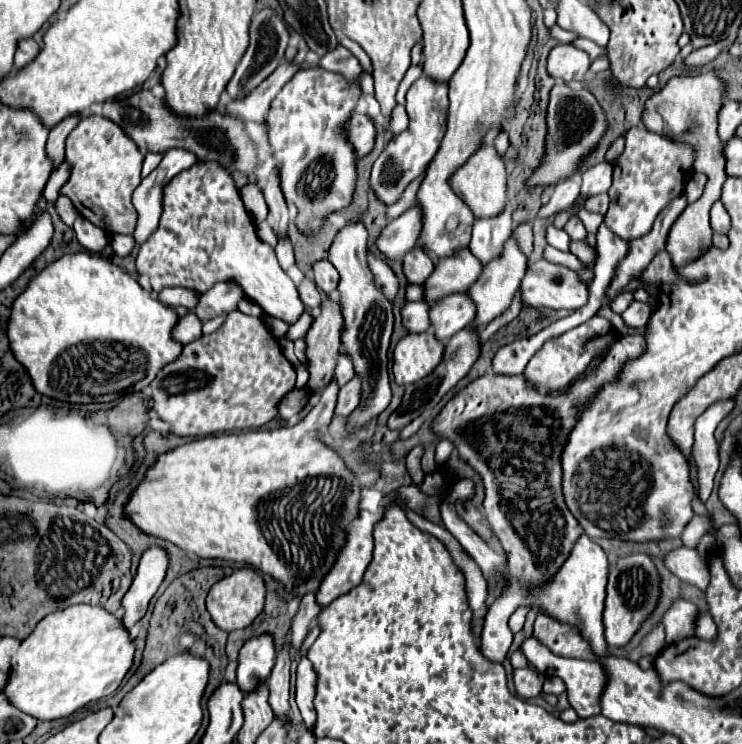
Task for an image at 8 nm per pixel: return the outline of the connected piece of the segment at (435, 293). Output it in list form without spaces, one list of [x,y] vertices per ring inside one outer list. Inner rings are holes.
[[[469,249],[459,251],[455,257],[437,259],[433,273],[423,283],[423,301],[427,301],[427,305],[433,305],[447,295],[467,291],[467,287],[481,275],[481,267],[483,265],[479,259],[475,259],[475,255],[471,255]]]

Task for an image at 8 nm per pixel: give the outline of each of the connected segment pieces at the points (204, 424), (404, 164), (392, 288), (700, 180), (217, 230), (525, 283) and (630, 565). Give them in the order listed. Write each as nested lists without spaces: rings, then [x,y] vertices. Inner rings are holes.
[[[233,311],[227,315],[223,325],[211,333],[183,345],[183,355],[175,363],[167,363],[159,377],[151,383],[151,399],[157,415],[171,425],[173,435],[181,437],[205,437],[225,431],[257,429],[277,415],[277,403],[295,387],[295,369],[289,359],[281,353],[277,339],[271,335],[263,319]]]
[[[421,77],[409,87],[405,101],[407,101],[405,109],[409,115],[409,127],[403,133],[395,135],[387,143],[383,153],[373,163],[371,181],[369,181],[377,201],[381,201],[387,207],[393,205],[395,201],[399,201],[403,191],[407,189],[407,185],[425,171],[425,167],[433,159],[435,151],[439,149],[439,143],[441,143],[445,129],[447,129],[447,107],[449,107],[447,83],[437,83],[437,81],[431,81],[429,77]],[[431,101],[437,101],[439,107],[433,109]]]
[[[369,255],[369,267],[371,267],[373,275],[375,275],[377,287],[385,293],[385,297],[389,301],[393,301],[393,297],[397,295],[397,289],[399,289],[399,283],[397,283],[395,273],[389,269],[389,265],[385,265],[381,259],[377,259],[373,255]]]
[[[703,173],[691,175],[691,179],[689,179],[687,187],[685,187],[685,193],[687,193],[687,201],[689,201],[689,203],[697,201],[697,199],[703,195],[705,183],[707,183],[707,175],[703,175]]]
[[[199,161],[193,167],[177,173],[163,187],[163,213],[159,219],[159,227],[139,247],[135,263],[137,263],[137,273],[149,277],[153,291],[161,291],[163,287],[185,287],[197,293],[205,293],[219,281],[235,281],[241,285],[245,297],[255,301],[271,317],[283,319],[291,325],[303,313],[303,303],[299,299],[295,283],[279,267],[273,247],[257,237],[255,225],[243,207],[235,181],[219,163]]]
[[[537,261],[537,263],[529,263],[525,277],[521,279],[521,285],[519,285],[519,295],[521,295],[523,307],[575,311],[587,303],[587,285],[579,281],[575,271],[563,265],[555,265],[549,261]]]
[[[645,553],[629,555],[619,559],[611,567],[609,583],[607,583],[607,599],[603,611],[603,625],[605,625],[605,639],[611,647],[623,647],[635,635],[643,619],[655,609],[659,599],[659,579],[653,561]]]

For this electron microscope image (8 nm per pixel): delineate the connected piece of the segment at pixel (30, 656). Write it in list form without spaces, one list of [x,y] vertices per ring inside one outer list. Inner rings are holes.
[[[71,605],[43,617],[11,659],[3,695],[37,721],[71,715],[83,705],[111,695],[133,663],[133,643],[121,621],[95,605]]]

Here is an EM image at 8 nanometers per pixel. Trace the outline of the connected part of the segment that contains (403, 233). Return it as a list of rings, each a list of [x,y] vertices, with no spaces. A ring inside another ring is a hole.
[[[413,207],[389,221],[375,239],[375,247],[387,259],[403,259],[407,251],[415,247],[415,241],[421,231],[421,209]]]

